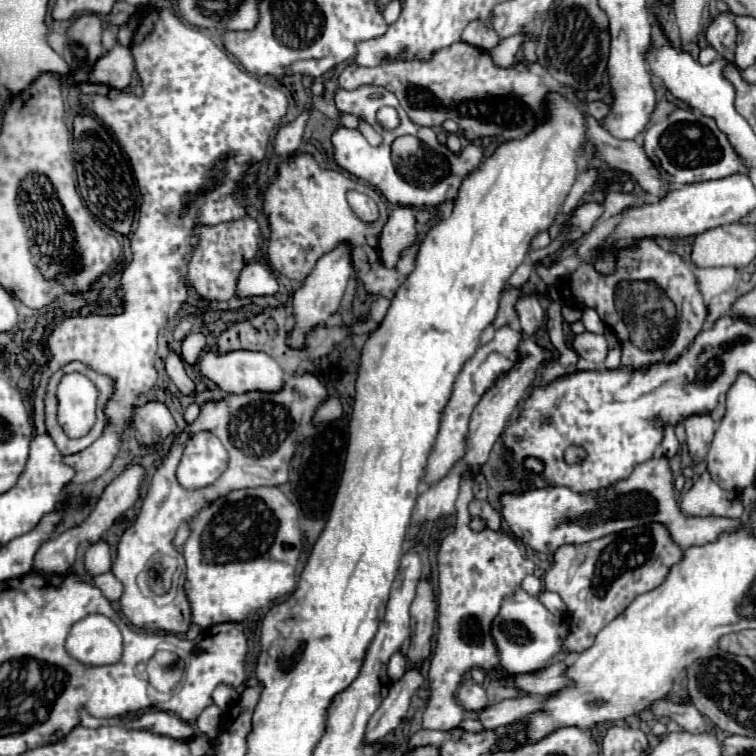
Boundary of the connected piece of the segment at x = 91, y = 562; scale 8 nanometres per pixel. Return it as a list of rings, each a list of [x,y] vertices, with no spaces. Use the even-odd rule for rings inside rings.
[[[99,539],[89,545],[85,553],[85,569],[89,575],[101,575],[111,569],[111,549],[105,539]]]

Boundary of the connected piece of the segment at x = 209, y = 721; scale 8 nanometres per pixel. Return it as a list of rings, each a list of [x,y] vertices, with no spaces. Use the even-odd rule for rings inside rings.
[[[209,705],[197,719],[197,729],[207,735],[211,741],[215,741],[215,737],[219,735],[219,727],[221,727],[221,711],[215,705]]]

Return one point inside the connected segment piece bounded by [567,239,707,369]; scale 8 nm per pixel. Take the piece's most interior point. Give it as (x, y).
(668, 317)

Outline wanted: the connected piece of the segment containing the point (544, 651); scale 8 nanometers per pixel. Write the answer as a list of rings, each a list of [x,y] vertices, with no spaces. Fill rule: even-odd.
[[[517,589],[503,601],[501,611],[493,621],[491,635],[497,643],[499,659],[505,671],[535,673],[543,669],[555,655],[561,653],[563,639],[567,637],[567,623],[551,615],[537,597],[525,593],[523,589]],[[557,627],[559,627],[559,645],[557,645]]]

